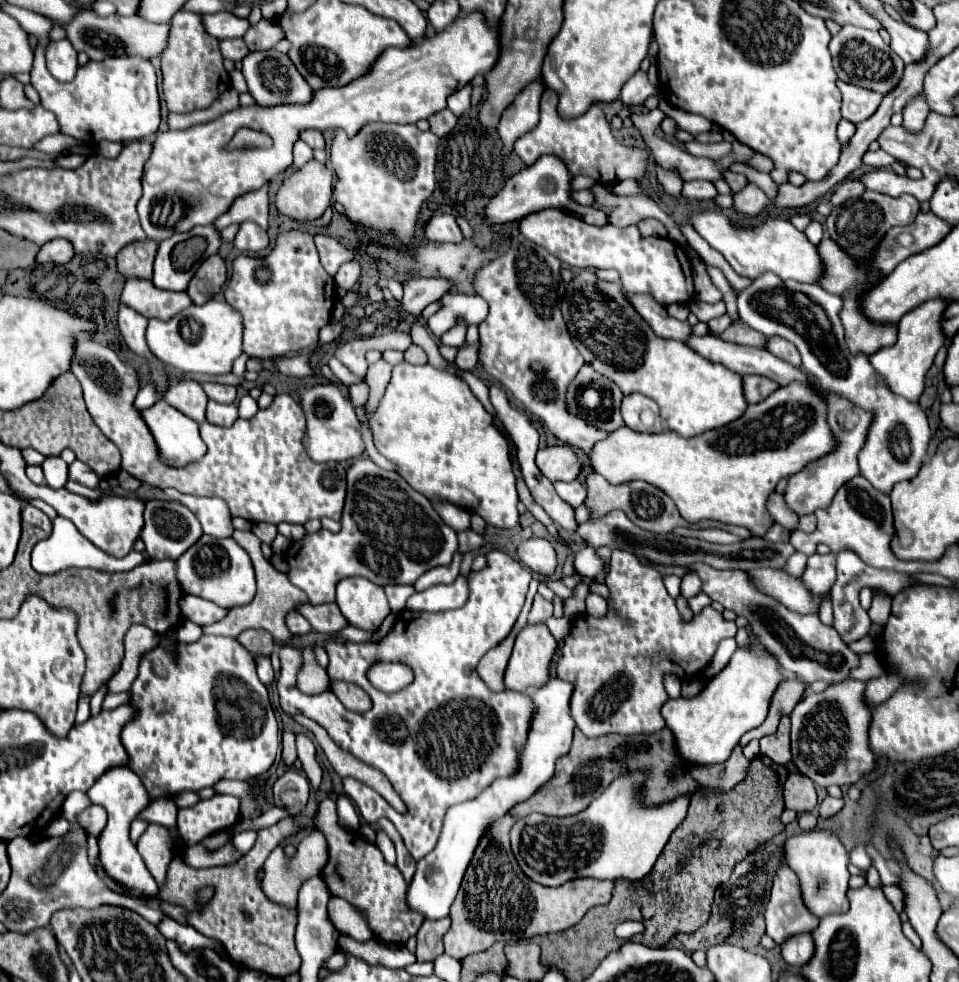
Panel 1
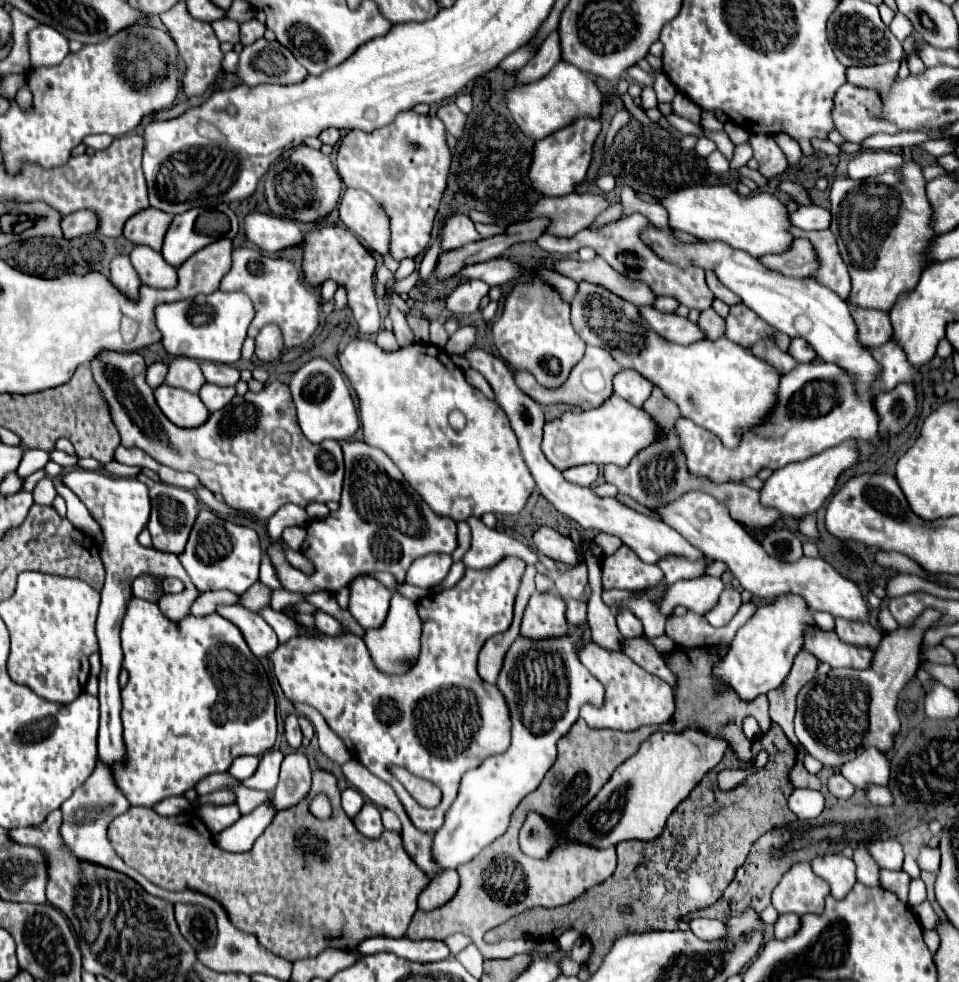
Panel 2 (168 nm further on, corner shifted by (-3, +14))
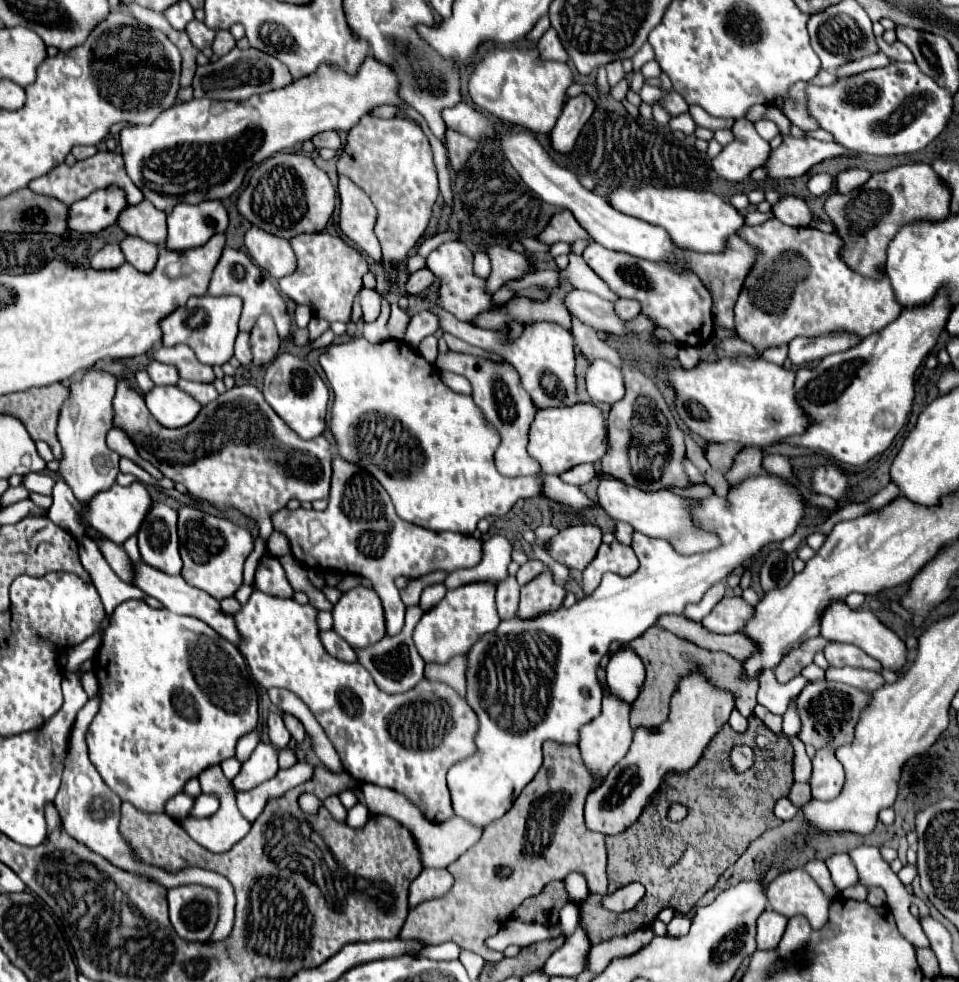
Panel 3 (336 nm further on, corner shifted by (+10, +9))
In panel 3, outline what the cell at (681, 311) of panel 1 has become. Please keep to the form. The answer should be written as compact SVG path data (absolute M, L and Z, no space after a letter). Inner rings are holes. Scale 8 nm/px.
M618 300L614 302L614 312L618 318L632 320L634 316L640 314L640 304L636 300Z

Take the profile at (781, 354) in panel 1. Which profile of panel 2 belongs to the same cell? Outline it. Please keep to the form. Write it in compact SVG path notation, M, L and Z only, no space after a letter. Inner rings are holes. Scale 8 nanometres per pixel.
M795 337L791 339L791 345L789 345L789 351L787 351L797 363L809 363L815 359L815 351L807 345L807 341L803 341L801 337Z

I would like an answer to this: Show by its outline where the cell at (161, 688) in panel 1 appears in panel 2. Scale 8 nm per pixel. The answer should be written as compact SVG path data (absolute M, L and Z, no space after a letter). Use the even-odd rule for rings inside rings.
M133 597L131 605L127 607L127 615L123 619L123 629L121 629L121 641L123 641L123 667L129 671L129 683L121 689L121 699L123 699L123 739L127 745L127 765L125 771L121 771L121 767L115 767L115 779L119 789L123 791L123 795L129 799L131 805L137 807L153 807L157 801L165 799L165 797L173 797L173 795L183 795L187 789L193 789L195 781L203 779L205 775L211 773L225 773L231 765L231 761L239 755L263 755L267 753L277 739L277 717L275 717L275 697L267 679L267 673L261 665L261 661L249 651L243 635L239 633L239 629L227 621L225 617L219 617L219 613L211 613L207 617L185 617L179 623L171 623L167 621L167 617L163 617L159 613L157 603L151 601L143 601Z

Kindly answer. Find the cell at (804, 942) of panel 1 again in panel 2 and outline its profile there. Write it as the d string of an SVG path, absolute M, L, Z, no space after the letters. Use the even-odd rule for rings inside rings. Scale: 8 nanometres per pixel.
M779 915L779 919L777 919L777 925L775 925L777 929L777 939L779 941L783 941L783 939L789 939L789 937L793 937L797 931L799 931L799 927L801 927L801 919L799 919L799 915Z

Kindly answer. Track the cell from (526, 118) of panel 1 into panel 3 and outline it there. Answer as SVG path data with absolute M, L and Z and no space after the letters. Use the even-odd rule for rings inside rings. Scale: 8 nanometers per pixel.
M550 28L538 42L538 50L542 54L542 58L546 60L558 60L558 62L566 62L568 60L568 54L558 38L558 32L554 28Z

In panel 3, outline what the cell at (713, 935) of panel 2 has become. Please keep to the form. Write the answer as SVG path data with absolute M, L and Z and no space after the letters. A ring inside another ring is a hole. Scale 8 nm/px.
M676 914L676 916L666 924L666 936L670 936L670 938L686 936L690 924L692 924L690 918L686 918L686 916L682 916L682 914Z

